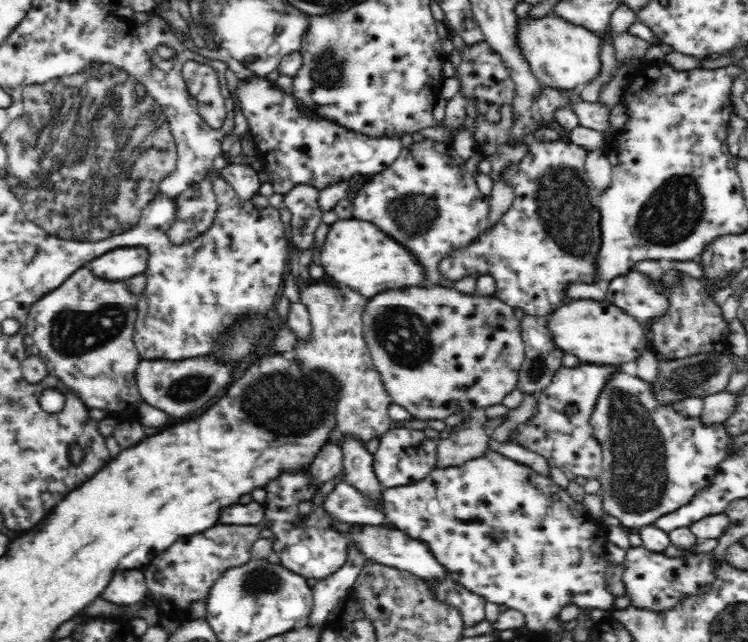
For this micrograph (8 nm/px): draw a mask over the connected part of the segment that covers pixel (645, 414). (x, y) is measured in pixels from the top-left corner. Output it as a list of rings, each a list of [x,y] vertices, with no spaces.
[[[620,371],[616,372],[616,374],[612,374],[612,378],[609,380],[607,386],[604,386],[602,392],[600,392],[589,423],[593,428],[593,435],[598,445],[600,445],[601,453],[603,454],[602,470],[598,478],[601,482],[600,494],[602,497],[603,510],[605,514],[618,518],[620,524],[625,526],[629,531],[652,525],[657,518],[660,518],[660,515],[668,514],[670,511],[685,505],[690,502],[692,498],[696,497],[696,494],[699,494],[702,490],[711,486],[712,480],[714,480],[716,474],[718,474],[720,462],[724,462],[724,460],[728,458],[728,448],[732,440],[732,436],[728,435],[727,430],[724,429],[723,423],[708,424],[700,420],[700,416],[684,417],[684,415],[678,414],[673,405],[662,405],[658,403],[658,399],[654,397],[651,383],[637,376],[634,377]]]

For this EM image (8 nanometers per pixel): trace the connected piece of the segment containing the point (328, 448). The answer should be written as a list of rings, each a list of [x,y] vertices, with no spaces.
[[[328,442],[320,447],[313,458],[311,476],[316,483],[325,483],[338,476],[343,471],[343,452],[341,446]]]

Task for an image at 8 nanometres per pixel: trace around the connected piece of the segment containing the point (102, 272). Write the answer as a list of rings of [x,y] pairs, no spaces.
[[[142,245],[116,247],[92,259],[88,267],[96,277],[112,281],[126,280],[144,273],[148,266],[148,249]]]

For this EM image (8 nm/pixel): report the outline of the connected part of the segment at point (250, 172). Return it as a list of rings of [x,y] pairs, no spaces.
[[[228,164],[219,170],[219,176],[227,180],[236,195],[242,200],[250,201],[262,188],[258,172],[253,170],[249,164]]]

